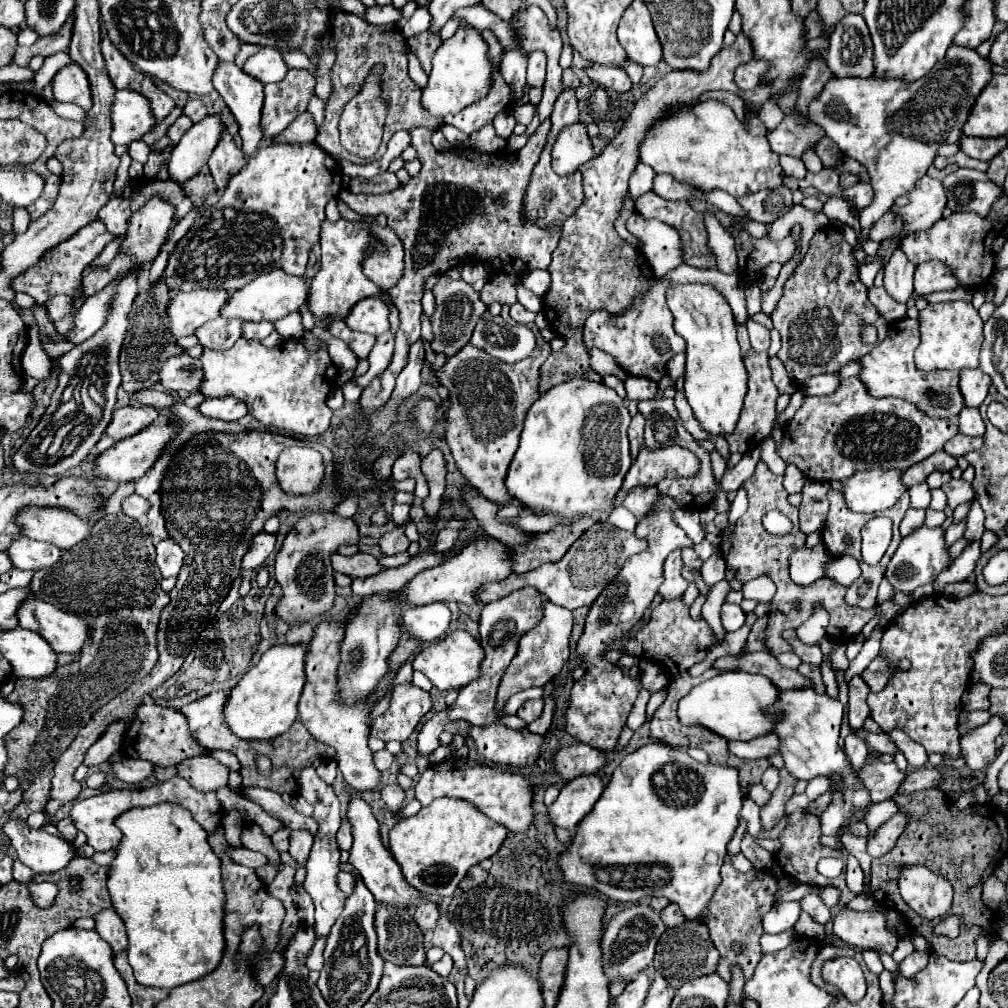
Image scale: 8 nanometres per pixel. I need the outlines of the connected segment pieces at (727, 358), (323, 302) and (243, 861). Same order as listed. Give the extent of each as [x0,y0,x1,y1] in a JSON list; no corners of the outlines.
[[667,284,747,436],[309,220,381,318],[227,846,268,869]]

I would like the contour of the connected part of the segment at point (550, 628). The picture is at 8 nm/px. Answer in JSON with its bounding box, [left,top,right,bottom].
[497,600,573,714]

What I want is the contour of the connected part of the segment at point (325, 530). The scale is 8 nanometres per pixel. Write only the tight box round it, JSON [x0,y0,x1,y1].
[275,512,359,622]

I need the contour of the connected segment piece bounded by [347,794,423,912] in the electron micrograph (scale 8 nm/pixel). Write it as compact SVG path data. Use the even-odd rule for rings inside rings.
M359 794L349 796L347 818L353 826L353 846L349 850L349 862L359 870L359 874L363 878L363 884L367 884L367 888L371 890L375 900L385 902L385 904L393 904L393 906L405 906L413 912L413 908L423 898L423 894L419 894L419 890L411 888L405 882L399 864L393 860L391 852L383 846L381 832L379 832L379 822L375 820L375 816L371 812L371 806L365 800L361 800Z

